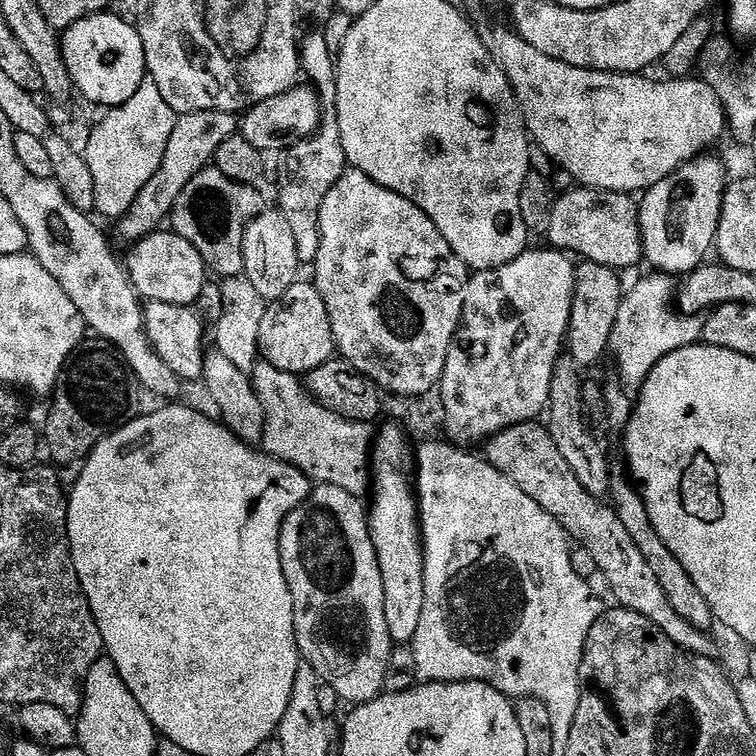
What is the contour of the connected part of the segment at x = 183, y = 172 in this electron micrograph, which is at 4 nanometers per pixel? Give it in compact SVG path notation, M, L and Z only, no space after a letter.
M197 108L177 115L174 131L170 133L170 142L166 142L166 154L162 154L162 166L142 186L142 190L134 198L130 210L124 216L119 217L116 232L128 243L128 246L145 240L150 233L157 231L160 224L171 217L174 206L178 202L178 194L190 186L194 177L209 167L215 161L218 154L218 146L226 142L226 138L237 135L238 116L234 112L223 112L221 108Z

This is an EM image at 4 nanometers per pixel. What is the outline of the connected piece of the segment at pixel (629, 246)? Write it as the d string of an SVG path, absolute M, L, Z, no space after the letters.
M583 186L561 192L553 199L547 232L553 249L565 254L577 252L581 261L590 264L623 270L644 260L638 204L628 194L599 192L597 188Z

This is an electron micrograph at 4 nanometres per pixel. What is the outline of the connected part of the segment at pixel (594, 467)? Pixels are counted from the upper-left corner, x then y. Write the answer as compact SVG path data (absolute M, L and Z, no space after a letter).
M561 358L556 361L550 382L547 416L546 427L550 438L554 438L554 446L558 446L562 458L566 458L570 470L574 470L574 478L582 482L582 486L590 495L597 498L607 497L610 486L610 470L608 469L610 456L609 453L604 453L603 446L592 437L592 432L588 429L589 421L584 411L584 380L581 369L573 364L571 359Z

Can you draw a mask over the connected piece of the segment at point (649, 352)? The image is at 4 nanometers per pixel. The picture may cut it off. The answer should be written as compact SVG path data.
M667 274L651 275L642 277L633 288L625 291L612 331L610 356L616 359L615 375L625 394L633 398L639 397L650 370L654 370L666 354L674 354L674 350L697 343L704 334L704 320L699 315L672 312L671 304L674 304L678 292L677 285L672 285L675 284L673 277Z

